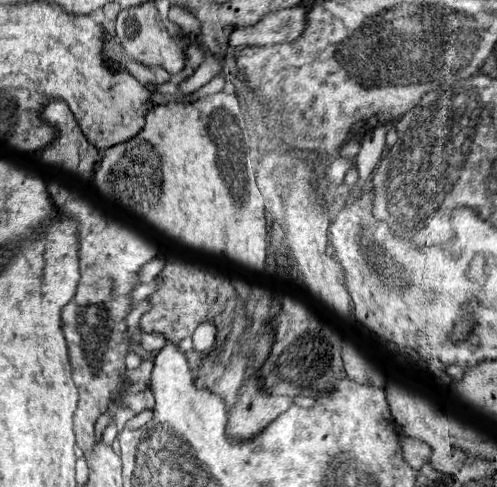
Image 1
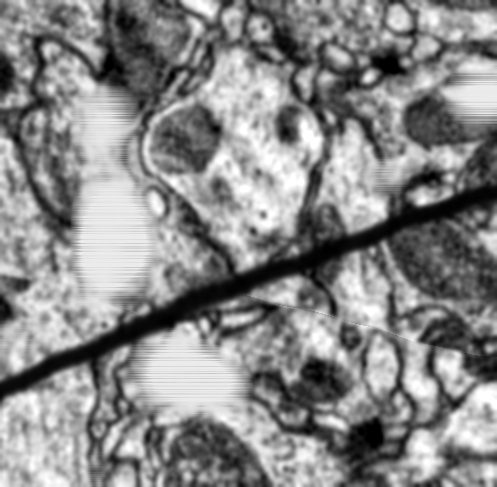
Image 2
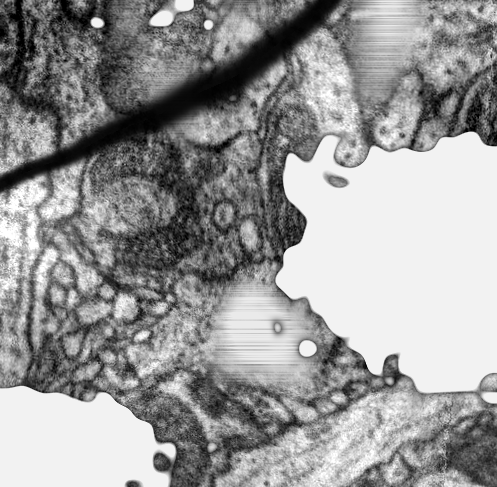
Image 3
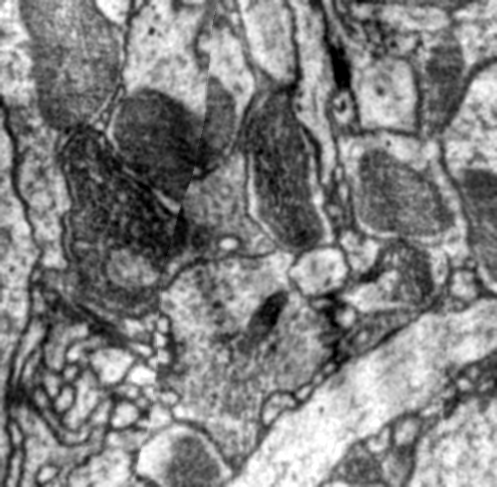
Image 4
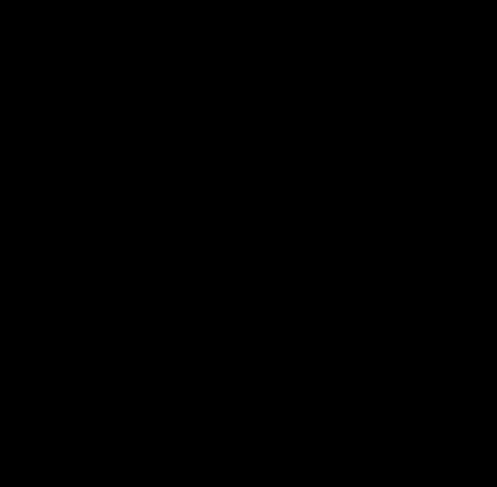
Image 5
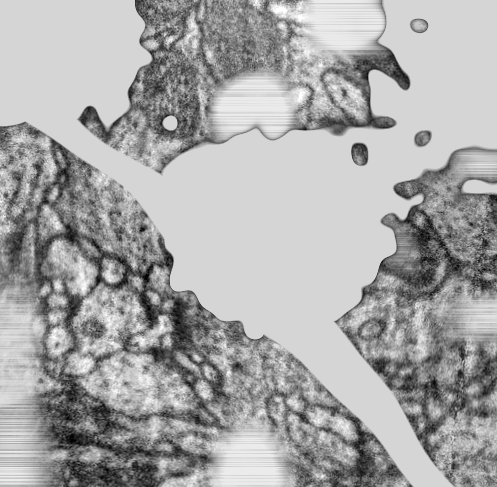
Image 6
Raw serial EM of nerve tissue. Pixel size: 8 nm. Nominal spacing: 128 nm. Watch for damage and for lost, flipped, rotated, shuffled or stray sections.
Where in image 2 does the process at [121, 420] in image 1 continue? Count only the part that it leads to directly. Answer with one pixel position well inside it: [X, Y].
[114, 436]

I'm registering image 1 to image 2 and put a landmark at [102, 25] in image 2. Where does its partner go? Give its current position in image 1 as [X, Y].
[76, 57]

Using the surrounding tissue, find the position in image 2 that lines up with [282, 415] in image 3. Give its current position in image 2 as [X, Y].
[343, 444]

